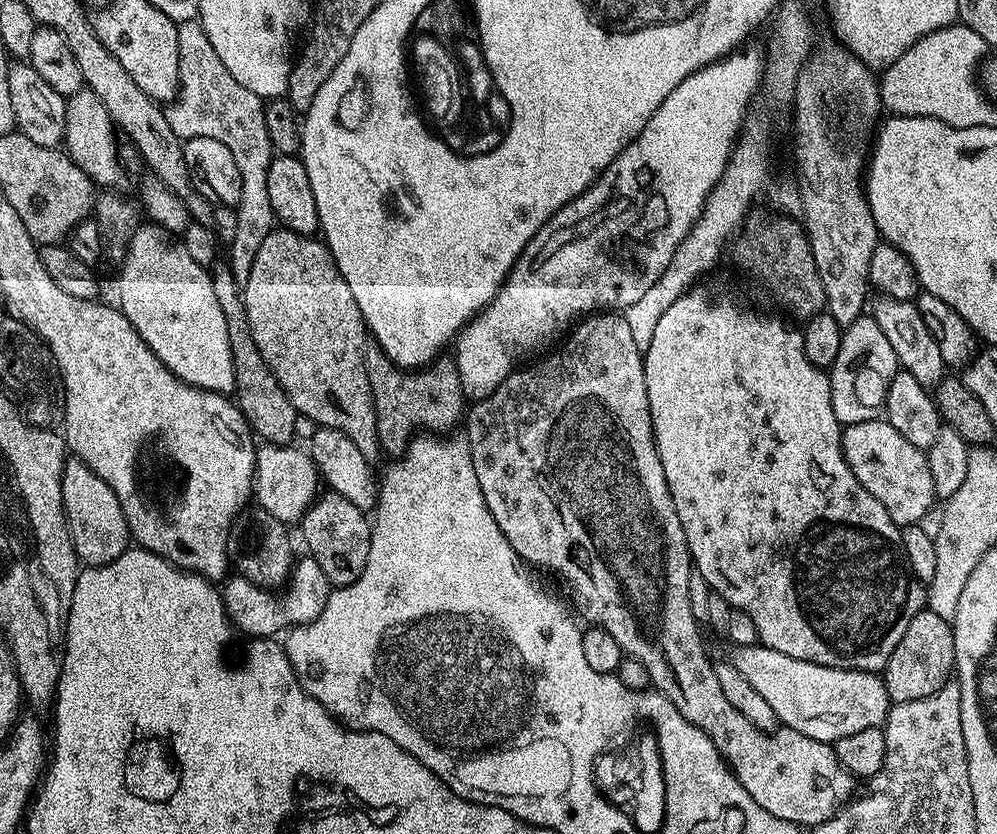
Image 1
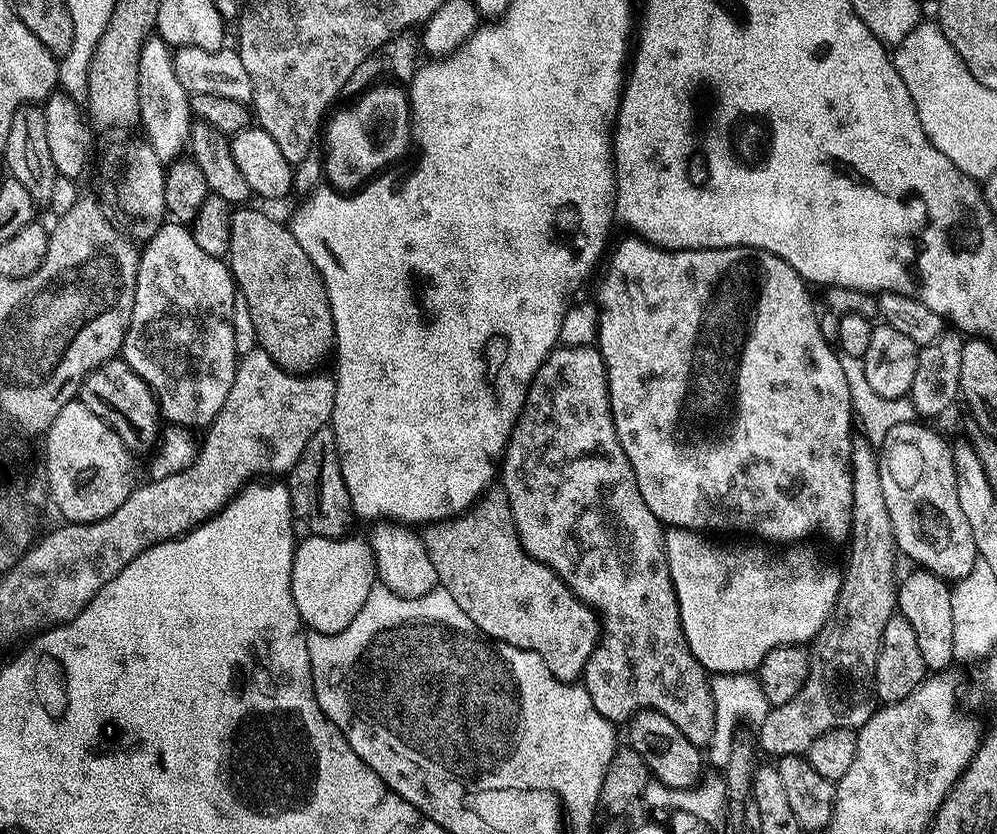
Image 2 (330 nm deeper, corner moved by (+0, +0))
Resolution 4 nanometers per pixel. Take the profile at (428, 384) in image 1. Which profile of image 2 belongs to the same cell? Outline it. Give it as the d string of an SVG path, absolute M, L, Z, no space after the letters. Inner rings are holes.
M496 494L488 505L483 503L477 503L451 520L429 523L423 529L425 532L422 532L422 539L426 554L430 556L430 562L436 571L439 587L448 591L450 598L454 598L454 602L462 606L462 614L466 614L466 618L470 618L470 622L474 622L474 626L478 626L478 630L488 639L501 640L510 646L536 652L542 662L546 662L550 674L565 682L579 681L590 654L596 648L596 614L554 572L524 551L520 545L520 537L514 534L510 506L504 495Z

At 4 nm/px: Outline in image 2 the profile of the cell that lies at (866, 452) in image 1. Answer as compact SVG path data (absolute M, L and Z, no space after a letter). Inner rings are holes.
M911 422L894 426L878 445L882 495L886 497L886 510L890 510L890 522L894 522L897 549L903 555L905 552L913 560L913 565L955 582L966 578L966 574L970 574L978 563L974 534L970 534L970 522L966 522L966 514L962 514L962 506L958 506L956 471L949 441L944 441L944 436L935 427L927 428L924 424L927 423Z

